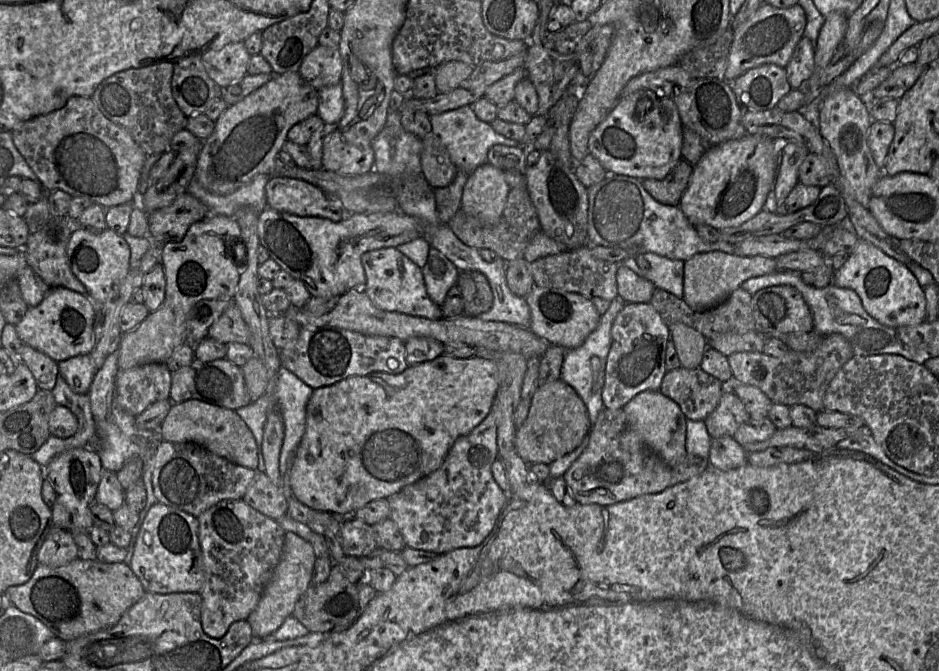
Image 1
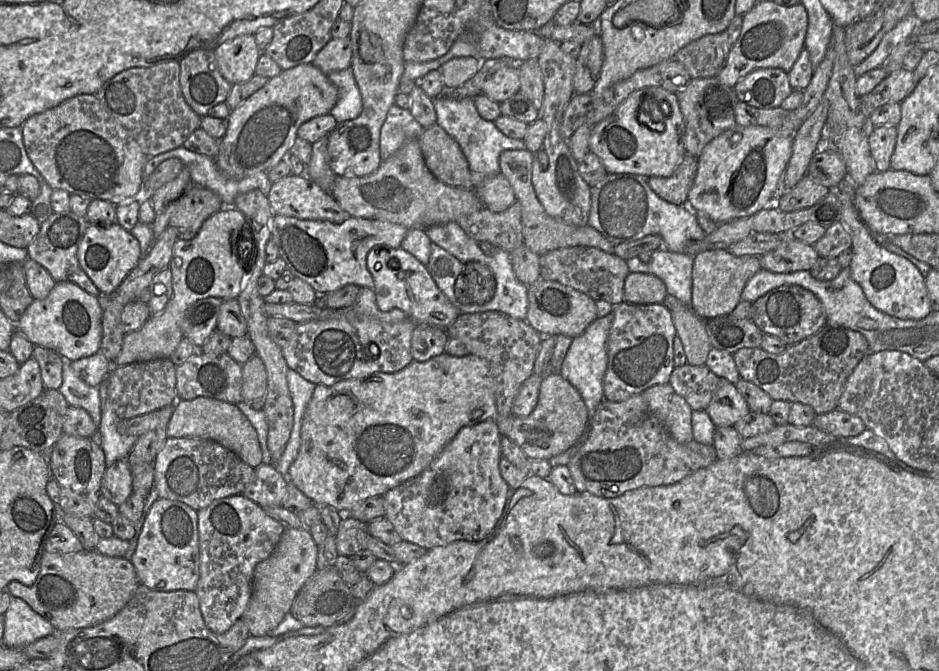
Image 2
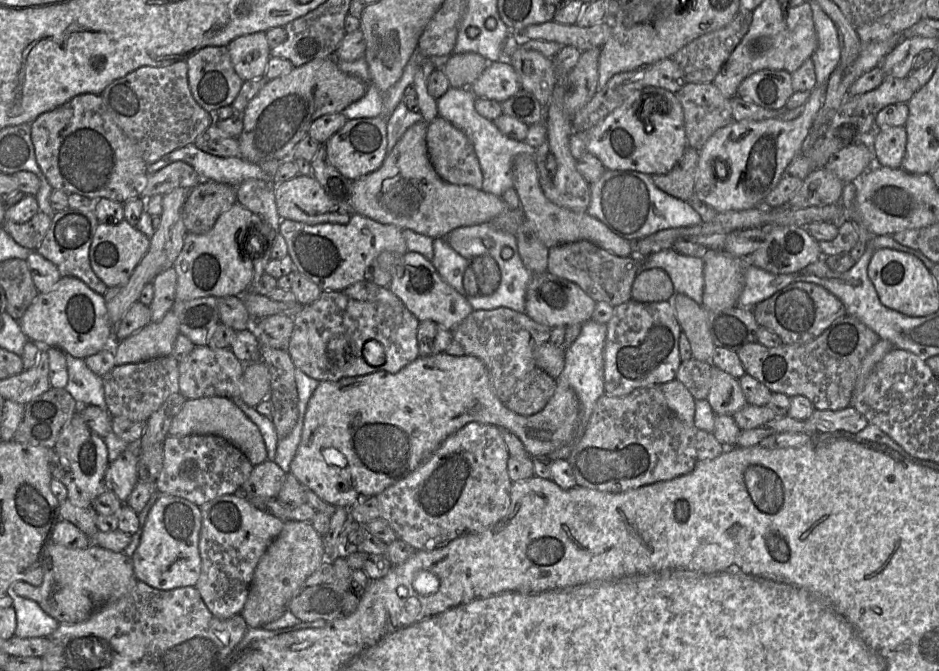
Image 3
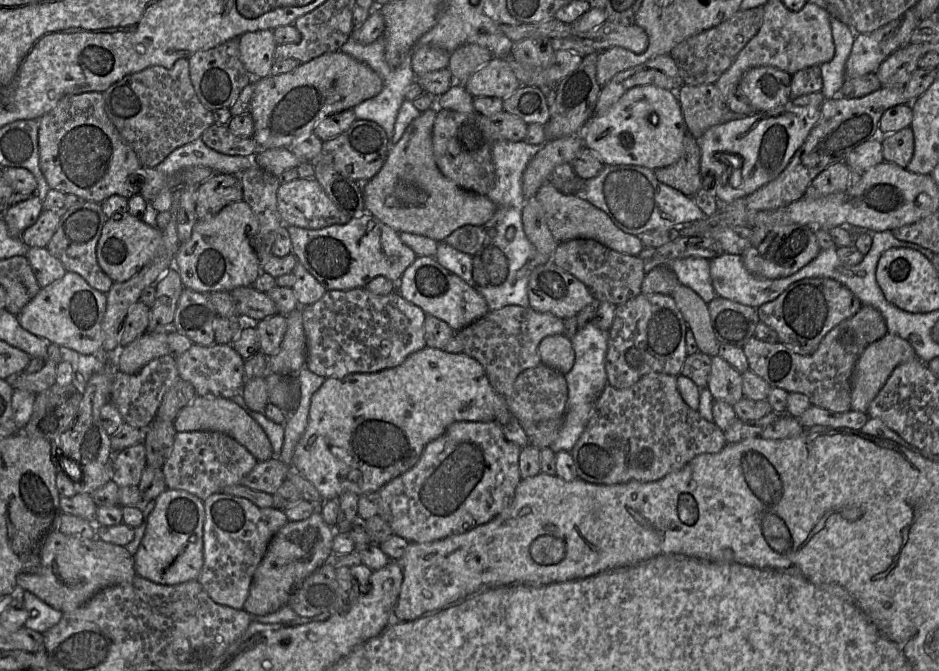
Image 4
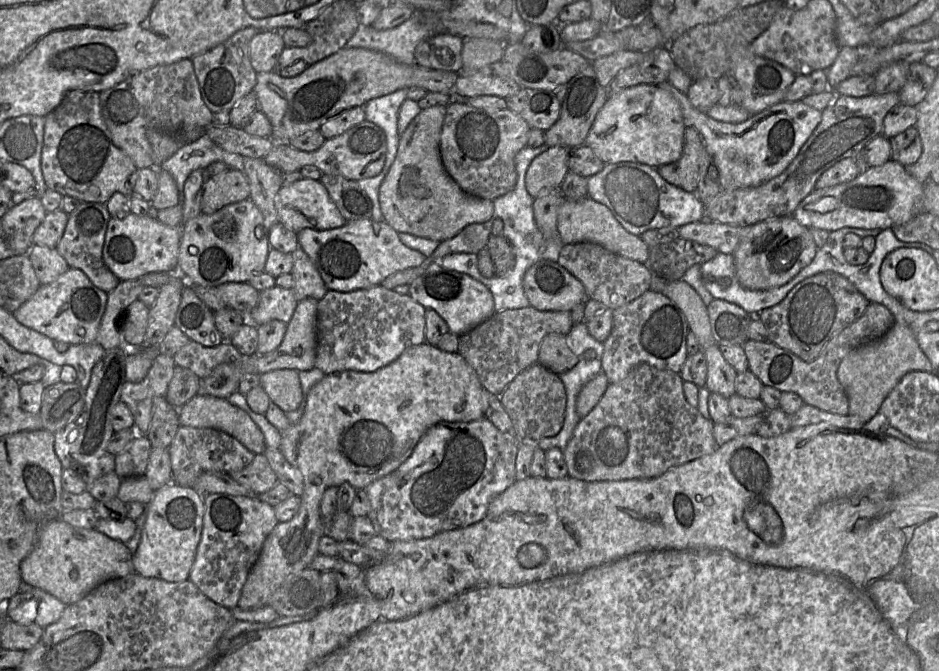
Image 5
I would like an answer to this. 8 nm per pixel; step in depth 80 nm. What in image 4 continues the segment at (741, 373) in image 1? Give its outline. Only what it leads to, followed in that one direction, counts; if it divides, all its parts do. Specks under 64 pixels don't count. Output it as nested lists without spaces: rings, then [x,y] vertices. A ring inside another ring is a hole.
[[[863,306],[855,315],[833,327],[810,355],[801,355],[780,342],[767,343],[754,336],[743,347],[749,370],[770,387],[806,395],[812,405],[833,412],[851,410],[852,376],[858,359],[872,343],[888,334],[879,310]]]

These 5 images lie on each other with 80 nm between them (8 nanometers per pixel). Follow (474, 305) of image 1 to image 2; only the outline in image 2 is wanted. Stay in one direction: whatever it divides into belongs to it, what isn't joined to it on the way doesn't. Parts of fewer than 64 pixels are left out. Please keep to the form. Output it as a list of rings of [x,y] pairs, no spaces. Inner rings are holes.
[[[479,262],[465,264],[463,275],[466,278],[472,303],[487,304],[496,292],[496,280],[488,266]]]

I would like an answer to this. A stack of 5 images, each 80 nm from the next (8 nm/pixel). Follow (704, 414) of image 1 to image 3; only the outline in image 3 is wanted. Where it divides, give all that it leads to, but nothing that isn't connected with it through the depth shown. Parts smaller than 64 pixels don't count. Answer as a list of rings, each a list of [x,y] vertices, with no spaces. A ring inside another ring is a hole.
[[[694,358],[682,361],[675,379],[680,381],[695,400],[707,399],[711,387],[712,364]]]

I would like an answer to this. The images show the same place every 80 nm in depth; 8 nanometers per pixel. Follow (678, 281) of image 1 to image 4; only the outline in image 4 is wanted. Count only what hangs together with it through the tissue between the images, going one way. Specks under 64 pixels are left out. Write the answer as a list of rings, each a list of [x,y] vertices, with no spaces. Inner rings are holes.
[[[657,252],[652,259],[657,260],[657,265],[670,268],[679,283],[695,291],[706,304],[716,298],[710,277],[711,260],[698,257],[667,259],[659,256]]]

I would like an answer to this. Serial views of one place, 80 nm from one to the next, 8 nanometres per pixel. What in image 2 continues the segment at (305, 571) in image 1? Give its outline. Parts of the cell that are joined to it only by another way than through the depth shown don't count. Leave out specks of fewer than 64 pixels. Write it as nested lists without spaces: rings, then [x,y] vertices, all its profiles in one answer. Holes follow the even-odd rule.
[[[285,528],[272,554],[259,562],[252,578],[252,594],[242,620],[254,637],[266,636],[290,612],[294,599],[317,570],[318,545],[308,528]]]

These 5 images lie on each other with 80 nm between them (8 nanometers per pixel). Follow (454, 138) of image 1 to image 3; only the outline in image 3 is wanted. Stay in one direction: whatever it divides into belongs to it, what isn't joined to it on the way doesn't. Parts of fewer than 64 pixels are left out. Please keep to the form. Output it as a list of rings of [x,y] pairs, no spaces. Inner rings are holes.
[[[450,87],[441,97],[436,99],[438,116],[445,118],[455,127],[463,131],[474,146],[482,174],[482,190],[492,195],[502,197],[503,193],[513,188],[513,161],[517,155],[533,155],[536,148],[525,141],[516,141],[504,135],[494,124],[481,116],[475,109],[476,96],[470,88]]]

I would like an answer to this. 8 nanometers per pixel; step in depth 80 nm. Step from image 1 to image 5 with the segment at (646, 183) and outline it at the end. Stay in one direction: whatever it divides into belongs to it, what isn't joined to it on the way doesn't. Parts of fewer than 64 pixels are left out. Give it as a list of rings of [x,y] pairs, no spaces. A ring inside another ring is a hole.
[[[687,126],[681,158],[661,166],[658,172],[668,183],[687,192],[696,193],[701,175],[702,152],[703,139],[700,133],[693,126]]]

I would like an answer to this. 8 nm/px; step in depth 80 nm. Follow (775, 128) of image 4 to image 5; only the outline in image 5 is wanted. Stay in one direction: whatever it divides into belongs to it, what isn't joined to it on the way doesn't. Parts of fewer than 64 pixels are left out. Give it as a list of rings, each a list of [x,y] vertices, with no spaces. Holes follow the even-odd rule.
[[[669,81],[659,85],[677,101],[687,126],[693,126],[701,135],[706,151],[719,172],[719,184],[723,190],[759,186],[780,175],[798,155],[802,146],[822,120],[822,112],[802,101],[782,101],[753,114],[741,123],[726,123],[710,118],[696,109],[685,93]]]

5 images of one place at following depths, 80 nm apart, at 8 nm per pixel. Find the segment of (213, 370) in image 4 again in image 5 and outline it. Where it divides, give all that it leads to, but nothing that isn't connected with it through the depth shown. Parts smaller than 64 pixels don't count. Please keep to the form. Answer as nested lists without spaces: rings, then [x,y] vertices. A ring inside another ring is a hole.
[[[190,340],[174,356],[176,366],[190,369],[200,379],[209,376],[219,364],[234,362],[242,357],[230,341],[216,347],[205,347]]]

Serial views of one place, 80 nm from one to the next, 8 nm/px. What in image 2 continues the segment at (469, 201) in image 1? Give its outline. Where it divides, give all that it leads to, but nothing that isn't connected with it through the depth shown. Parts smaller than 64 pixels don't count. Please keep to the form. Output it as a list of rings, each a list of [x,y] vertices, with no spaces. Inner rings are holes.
[[[501,173],[487,178],[475,191],[484,207],[496,213],[504,212],[517,201],[514,189]]]

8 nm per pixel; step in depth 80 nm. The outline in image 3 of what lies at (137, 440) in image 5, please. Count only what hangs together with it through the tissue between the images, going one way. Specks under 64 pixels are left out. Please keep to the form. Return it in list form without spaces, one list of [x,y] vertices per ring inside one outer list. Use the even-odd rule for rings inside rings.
[[[129,447],[109,464],[105,474],[105,489],[113,491],[123,504],[126,503],[138,482],[138,450]]]

